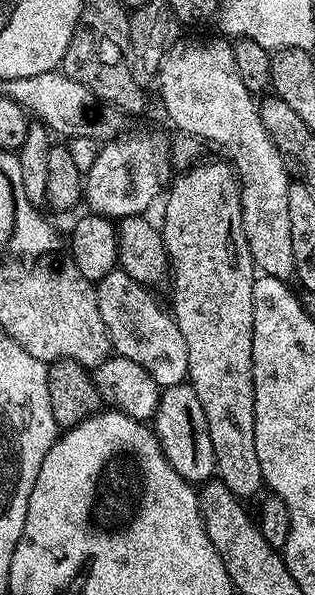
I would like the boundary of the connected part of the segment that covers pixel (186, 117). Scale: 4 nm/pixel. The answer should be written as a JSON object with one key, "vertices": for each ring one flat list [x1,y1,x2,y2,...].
{"vertices":[[186,39,183,43,175,42,166,52,162,68,158,71,156,88,162,94,162,107,166,115,186,135,195,135,198,139,207,139,218,147,223,147,230,156,236,178,242,192,242,224,248,249,254,258,254,266,261,274,271,275,287,281,295,278,294,258,292,257,292,221,288,214,288,189,292,182,284,157,264,129,264,121,258,112,259,104,255,96,240,81,240,69,236,69,236,57,231,40]]}

